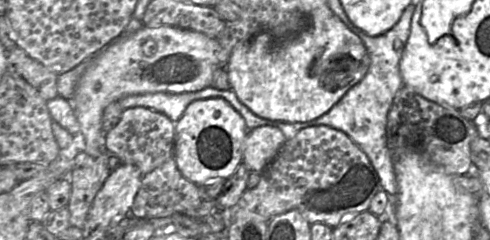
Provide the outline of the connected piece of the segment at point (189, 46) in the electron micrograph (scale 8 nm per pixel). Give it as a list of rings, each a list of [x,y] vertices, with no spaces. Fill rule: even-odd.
[[[173,26],[142,27],[129,35],[121,35],[92,57],[81,76],[72,102],[81,132],[85,138],[85,152],[93,157],[106,153],[105,133],[102,129],[104,109],[112,102],[137,94],[155,92],[184,93],[200,91],[211,86],[215,71],[221,65],[222,47],[216,38],[201,32]]]

